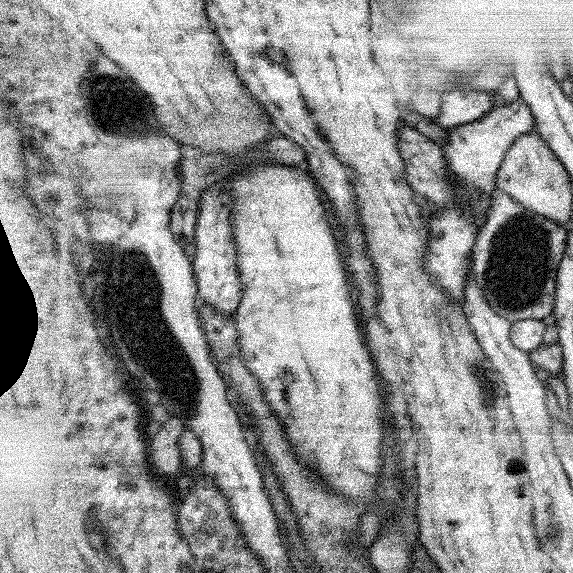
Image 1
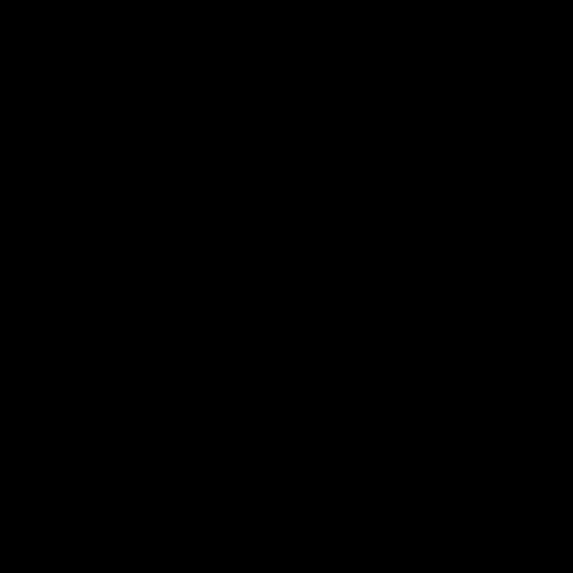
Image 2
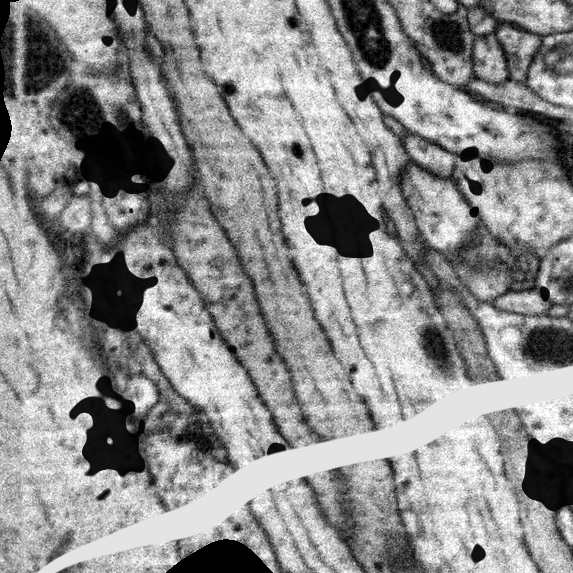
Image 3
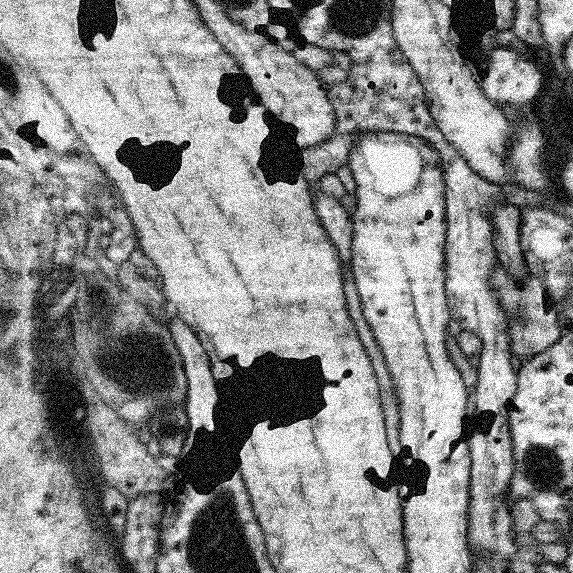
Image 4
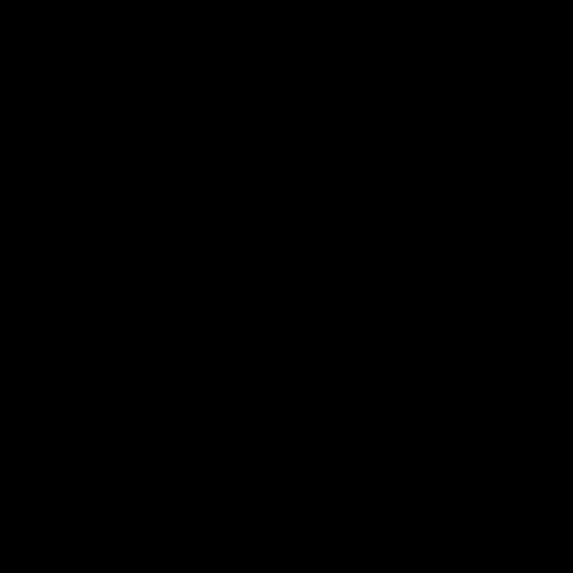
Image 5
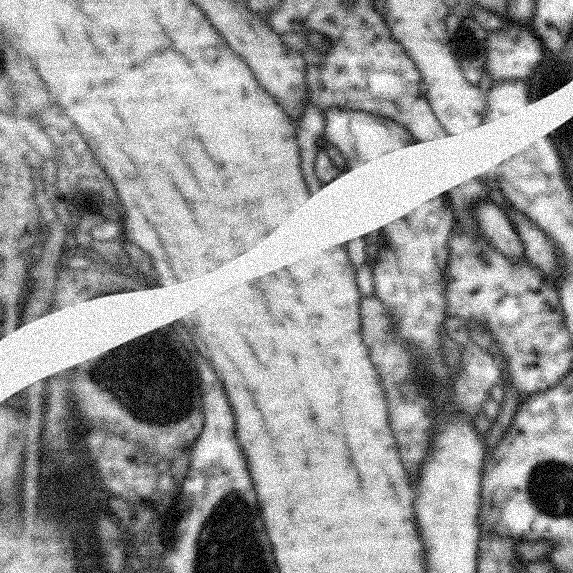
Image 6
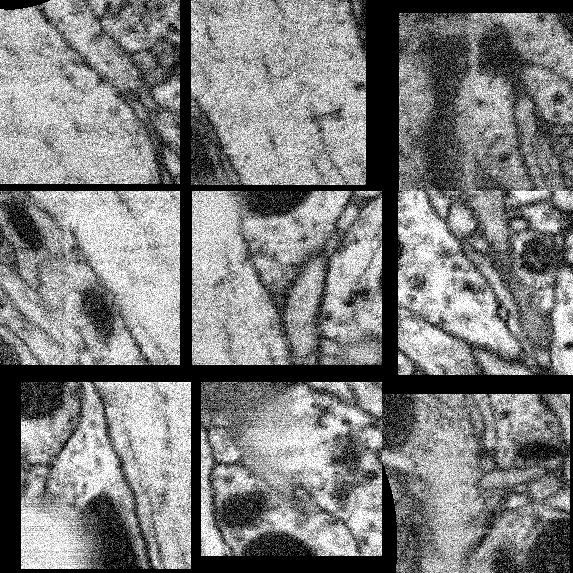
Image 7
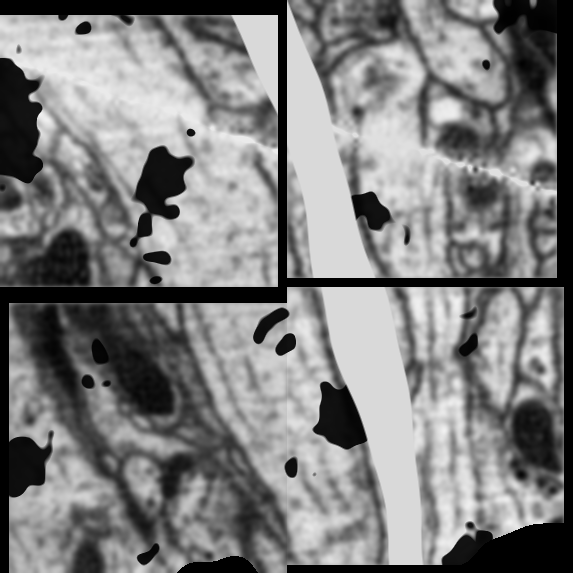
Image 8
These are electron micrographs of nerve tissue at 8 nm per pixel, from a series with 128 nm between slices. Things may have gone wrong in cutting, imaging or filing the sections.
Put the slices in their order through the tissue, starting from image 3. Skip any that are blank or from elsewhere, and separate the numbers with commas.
3, 1, 8, 4, 6, 7

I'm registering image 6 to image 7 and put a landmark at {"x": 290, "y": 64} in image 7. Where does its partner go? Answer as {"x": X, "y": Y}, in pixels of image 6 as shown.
{"x": 250, "y": 234}

